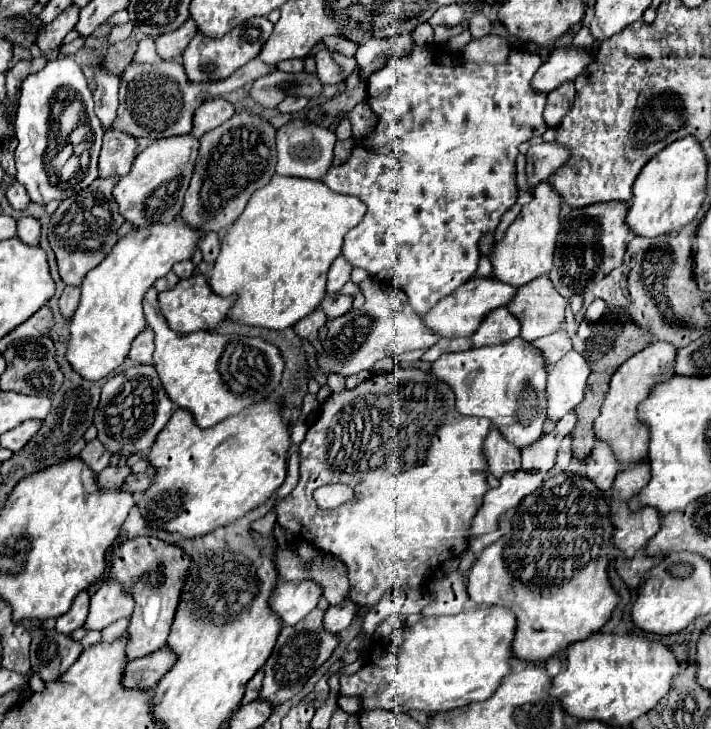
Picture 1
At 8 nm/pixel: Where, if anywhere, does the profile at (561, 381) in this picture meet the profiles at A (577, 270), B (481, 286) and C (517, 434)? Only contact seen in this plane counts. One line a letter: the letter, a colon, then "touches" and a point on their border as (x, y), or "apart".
A: apart
B: apart
C: touches (546, 392)

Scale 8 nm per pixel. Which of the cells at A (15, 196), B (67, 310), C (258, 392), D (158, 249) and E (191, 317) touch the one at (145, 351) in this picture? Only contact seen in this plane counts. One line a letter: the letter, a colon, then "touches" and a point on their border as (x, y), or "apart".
A: apart
B: apart
C: touches (153, 342)
D: touches (133, 339)
E: apart

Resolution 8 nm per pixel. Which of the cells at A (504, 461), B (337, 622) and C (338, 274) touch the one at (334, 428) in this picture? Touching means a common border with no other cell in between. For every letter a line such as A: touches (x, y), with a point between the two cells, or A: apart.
A: touches (483, 450)
B: touches (354, 601)
C: apart

